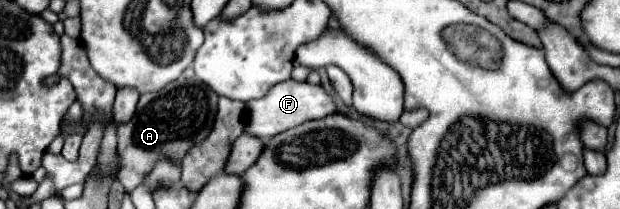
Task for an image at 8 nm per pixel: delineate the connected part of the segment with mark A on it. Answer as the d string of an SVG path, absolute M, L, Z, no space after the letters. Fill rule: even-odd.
M180 77L178 81L166 85L162 91L140 95L132 121L118 125L118 157L122 163L118 181L124 185L124 189L132 191L138 187L160 157L180 165L184 153L200 145L200 141L204 141L204 137L208 137L212 131L216 109L218 95L198 79Z

